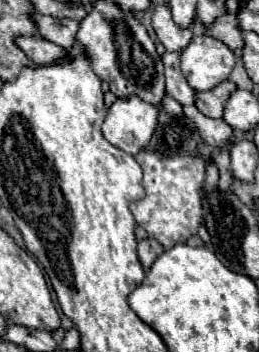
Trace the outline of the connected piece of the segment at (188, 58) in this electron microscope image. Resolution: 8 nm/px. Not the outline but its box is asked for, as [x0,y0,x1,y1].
[181,36,233,92]

